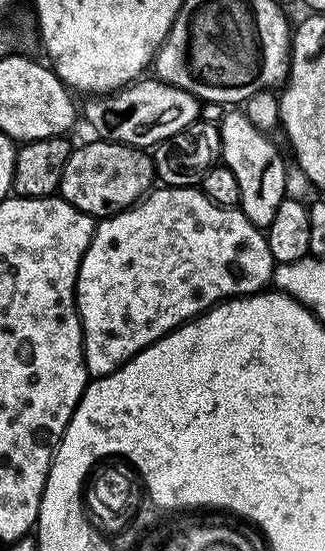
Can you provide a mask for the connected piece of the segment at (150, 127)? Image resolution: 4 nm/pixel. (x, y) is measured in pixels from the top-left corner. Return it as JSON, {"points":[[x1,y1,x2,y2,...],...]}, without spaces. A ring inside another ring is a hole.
{"points":[[145,80,130,81,120,89,90,96,93,98,86,103,85,109,83,105,84,120,86,117,90,127,98,129,102,138,148,150,161,141,171,139,171,135,179,135,202,116,202,102,191,95,191,91,183,91,183,87,169,85,165,81]]}

